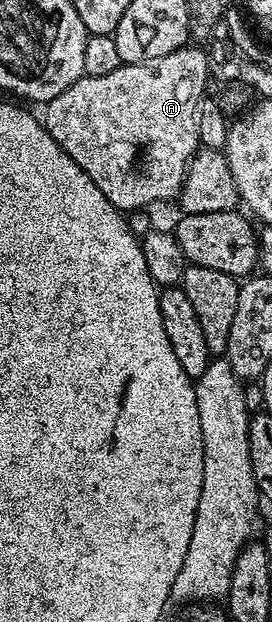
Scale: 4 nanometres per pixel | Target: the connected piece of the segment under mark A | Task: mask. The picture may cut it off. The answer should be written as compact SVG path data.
M191 48L178 49L169 55L159 57L155 61L149 61L142 65L122 64L117 67L117 71L109 71L109 75L97 75L96 77L84 75L78 77L72 85L65 87L65 91L61 91L61 95L57 95L51 101L46 102L44 109L47 110L41 113L42 123L49 131L49 135L53 135L55 142L71 156L73 163L77 163L77 167L81 167L81 171L85 171L85 175L89 175L89 179L93 179L93 183L97 183L101 195L105 195L105 199L109 199L109 203L113 203L113 207L117 207L120 211L147 209L151 207L154 201L174 202L179 196L183 182L187 179L187 164L194 159L195 154L201 148L199 136L197 135L197 111L199 110L200 101L208 92L209 57L204 50L202 53L199 49Z

